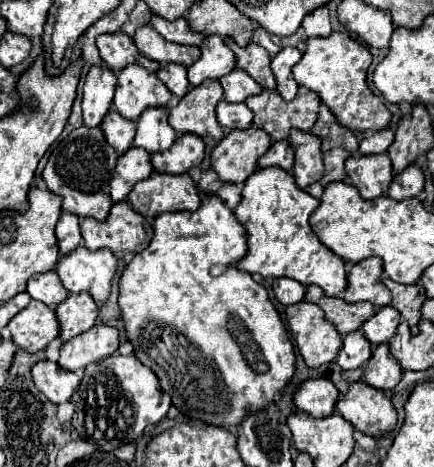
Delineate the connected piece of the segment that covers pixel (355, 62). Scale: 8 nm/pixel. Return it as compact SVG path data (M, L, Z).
M332 32L326 38L308 38L306 52L292 68L292 74L300 86L306 86L320 96L320 100L334 112L342 126L354 132L378 132L390 124L392 114L366 84L366 70L370 62L372 54L364 44L350 38L348 34Z

